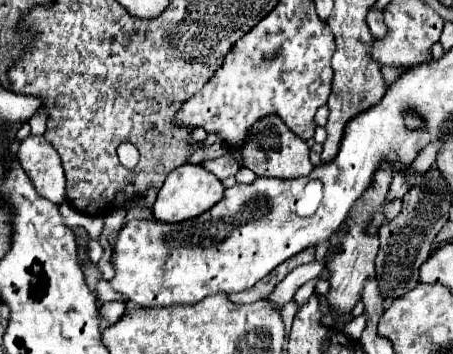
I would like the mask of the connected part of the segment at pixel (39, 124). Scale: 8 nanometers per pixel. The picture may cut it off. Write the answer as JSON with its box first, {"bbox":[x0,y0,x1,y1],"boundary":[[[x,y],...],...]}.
{"bbox":[29,109,47,135],"boundary":[[[38,109],[35,115],[29,120],[31,126],[31,134],[43,135],[46,131],[47,113],[43,109]]]}

